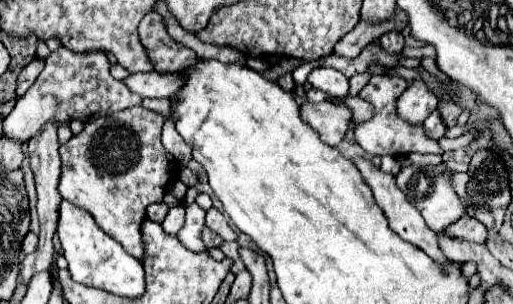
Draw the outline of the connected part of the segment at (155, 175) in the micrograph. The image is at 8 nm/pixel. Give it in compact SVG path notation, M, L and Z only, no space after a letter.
M134 106L88 122L84 130L72 136L64 144L64 150L60 150L62 178L58 190L62 198L92 214L96 224L136 260L144 258L140 226L146 218L146 208L154 202L162 202L162 196L176 176L176 160L160 142L162 126L162 114Z

